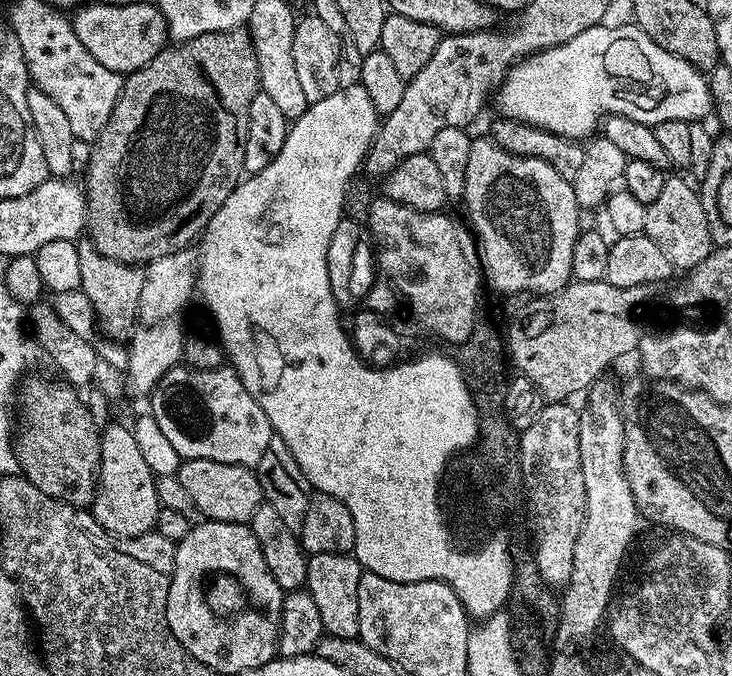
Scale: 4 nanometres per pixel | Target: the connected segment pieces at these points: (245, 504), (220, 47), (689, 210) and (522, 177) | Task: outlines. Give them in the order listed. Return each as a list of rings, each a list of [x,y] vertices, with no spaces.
[[[206,458],[181,459],[175,476],[189,494],[193,509],[200,511],[201,517],[210,520],[248,524],[264,500],[264,492],[260,489],[255,471],[241,464],[214,462]]]
[[[232,28],[228,32],[211,32],[210,34],[202,34],[193,40],[186,40],[177,43],[175,46],[165,47],[163,52],[159,52],[157,56],[150,62],[146,62],[146,66],[139,68],[137,72],[127,73],[124,85],[120,87],[120,97],[114,106],[114,110],[110,114],[110,118],[106,122],[106,126],[102,130],[102,134],[98,134],[96,140],[91,141],[90,148],[92,153],[88,156],[88,169],[84,172],[84,180],[82,179],[82,187],[84,189],[84,201],[88,207],[88,222],[86,225],[87,239],[94,242],[94,246],[98,246],[98,250],[102,250],[102,254],[106,254],[106,258],[114,258],[118,262],[126,262],[127,264],[135,264],[137,266],[147,266],[154,258],[162,258],[166,254],[174,254],[179,248],[189,247],[203,233],[204,228],[210,222],[212,215],[219,210],[222,202],[226,202],[226,198],[235,190],[236,185],[240,183],[245,175],[244,170],[244,151],[246,150],[246,130],[248,129],[248,107],[250,106],[250,98],[254,98],[254,94],[260,87],[260,75],[258,74],[258,62],[256,61],[256,51],[252,45],[252,38],[248,35],[244,28]]]
[[[672,174],[665,179],[661,193],[654,202],[648,204],[646,210],[646,226],[643,235],[650,238],[670,258],[673,269],[687,270],[698,266],[702,258],[706,258],[714,247],[710,226],[706,222],[706,210],[702,210],[700,193],[683,180],[683,175]]]
[[[490,138],[471,141],[466,163],[462,203],[468,207],[467,219],[476,237],[483,279],[500,294],[551,294],[561,292],[573,279],[574,242],[582,231],[580,203],[574,198],[572,181],[562,178],[550,162],[522,158],[502,150]]]

